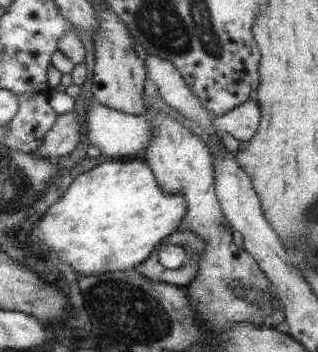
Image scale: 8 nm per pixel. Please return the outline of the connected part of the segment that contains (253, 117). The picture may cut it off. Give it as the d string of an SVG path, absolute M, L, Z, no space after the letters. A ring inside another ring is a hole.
M248 98L245 103L239 104L225 114L221 116L210 114L210 117L213 130L217 130L218 134L225 132L231 134L235 140L244 142L255 135L261 112L256 101Z

